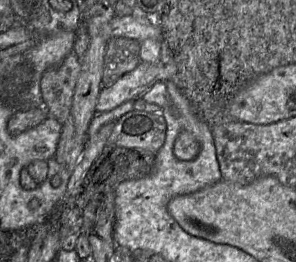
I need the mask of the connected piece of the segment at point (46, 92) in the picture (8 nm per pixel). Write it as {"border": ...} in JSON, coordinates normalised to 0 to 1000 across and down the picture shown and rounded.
{"border":[[[250,198],[213,237],[149,275],[139,298],[139,351],[149,401],[206,477],[240,431],[250,340],[270,279],[270,229]]]}

